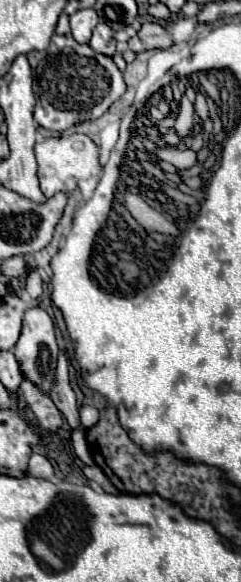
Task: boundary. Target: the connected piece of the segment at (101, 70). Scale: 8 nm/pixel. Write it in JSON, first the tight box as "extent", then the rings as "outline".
{"extent":[27,34,125,132],"outline":[[[53,34],[51,46],[45,52],[27,54],[35,78],[35,120],[47,130],[63,132],[75,124],[95,120],[125,94],[123,72],[109,56],[95,54],[89,44],[79,44],[71,34]]]}

